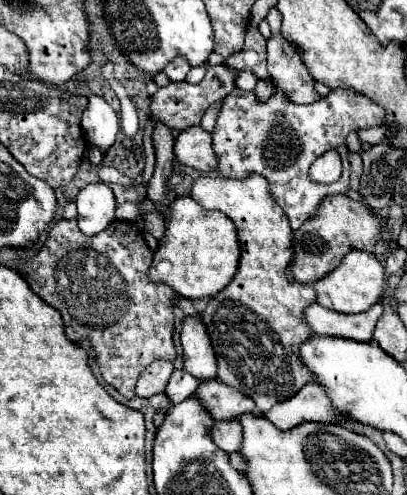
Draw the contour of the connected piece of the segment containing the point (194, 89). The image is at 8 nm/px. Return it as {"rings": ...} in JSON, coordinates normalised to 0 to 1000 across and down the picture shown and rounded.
{"rings":[[[509,133],[509,149],[489,170],[459,170],[459,166],[415,166],[415,174],[391,178],[386,190],[371,198],[366,226],[376,234],[391,234],[415,259],[455,263],[469,255],[484,255],[504,230],[504,222],[523,210],[548,202],[548,194],[568,190],[577,178],[577,149],[558,133]]]}

